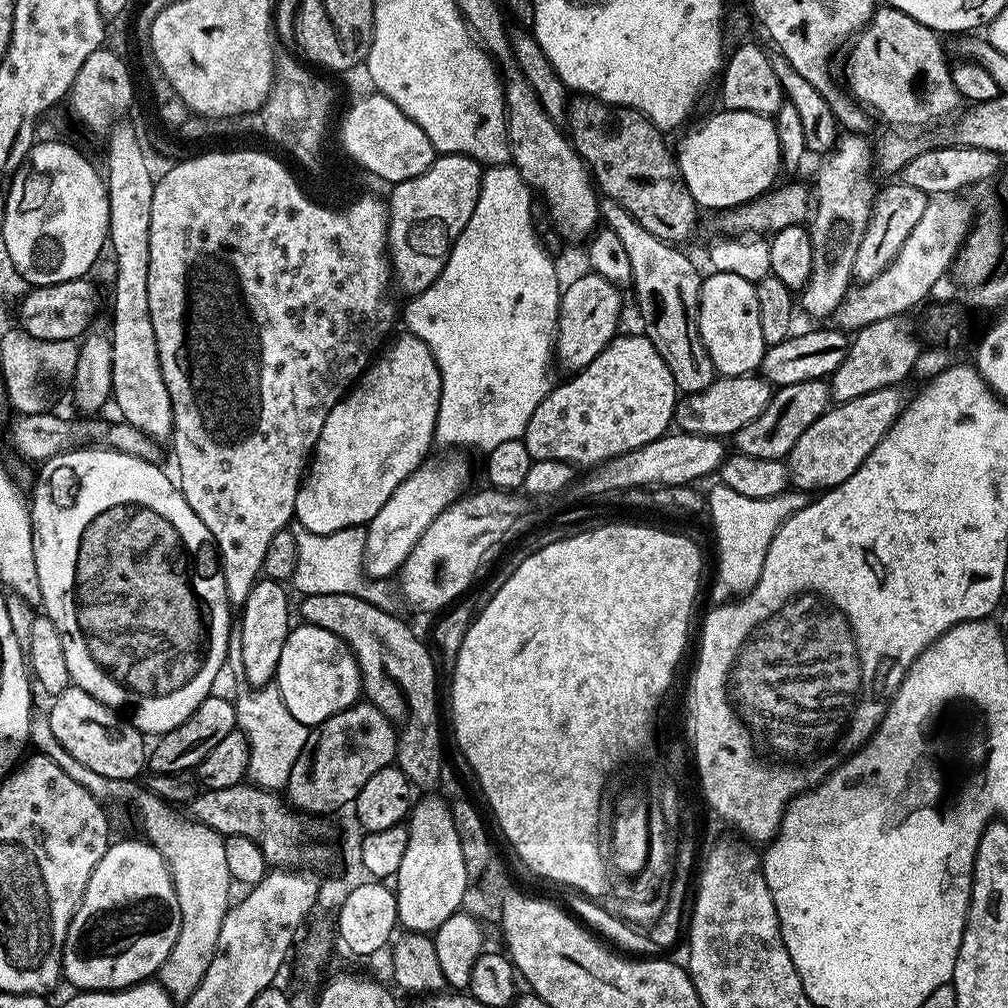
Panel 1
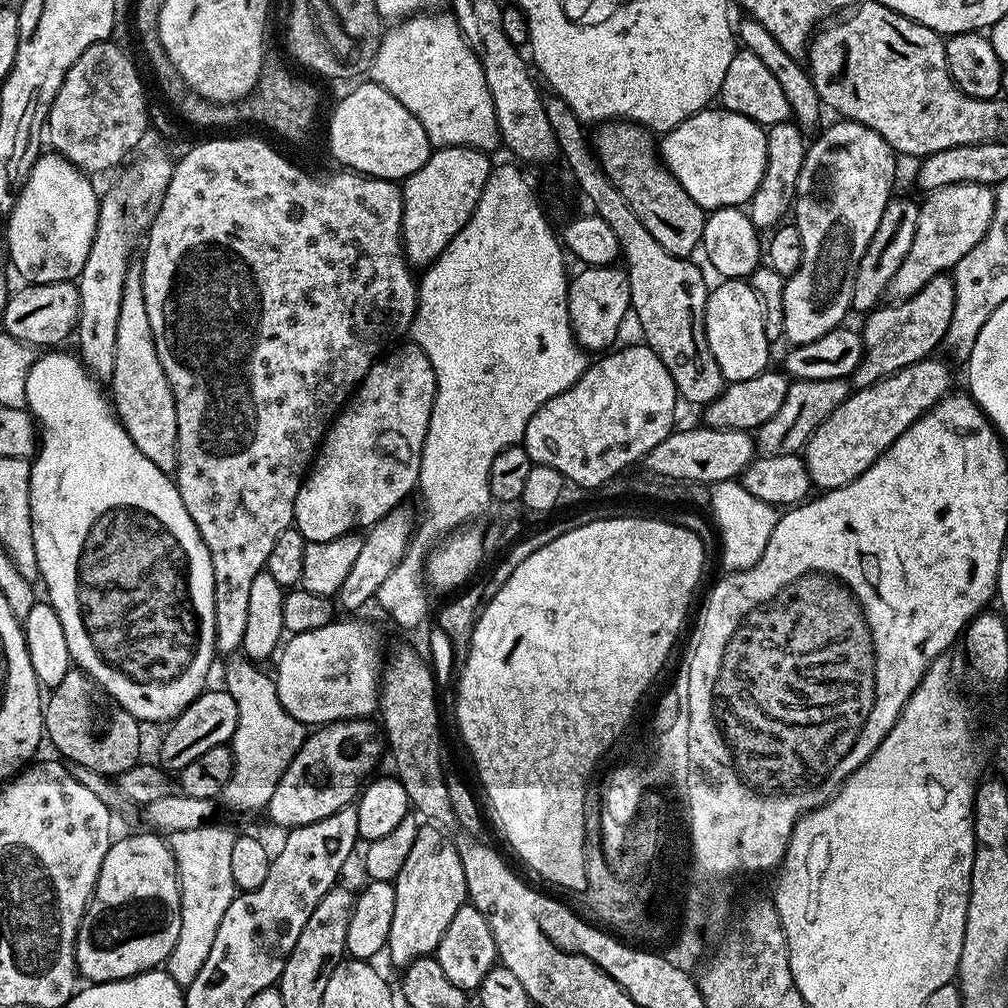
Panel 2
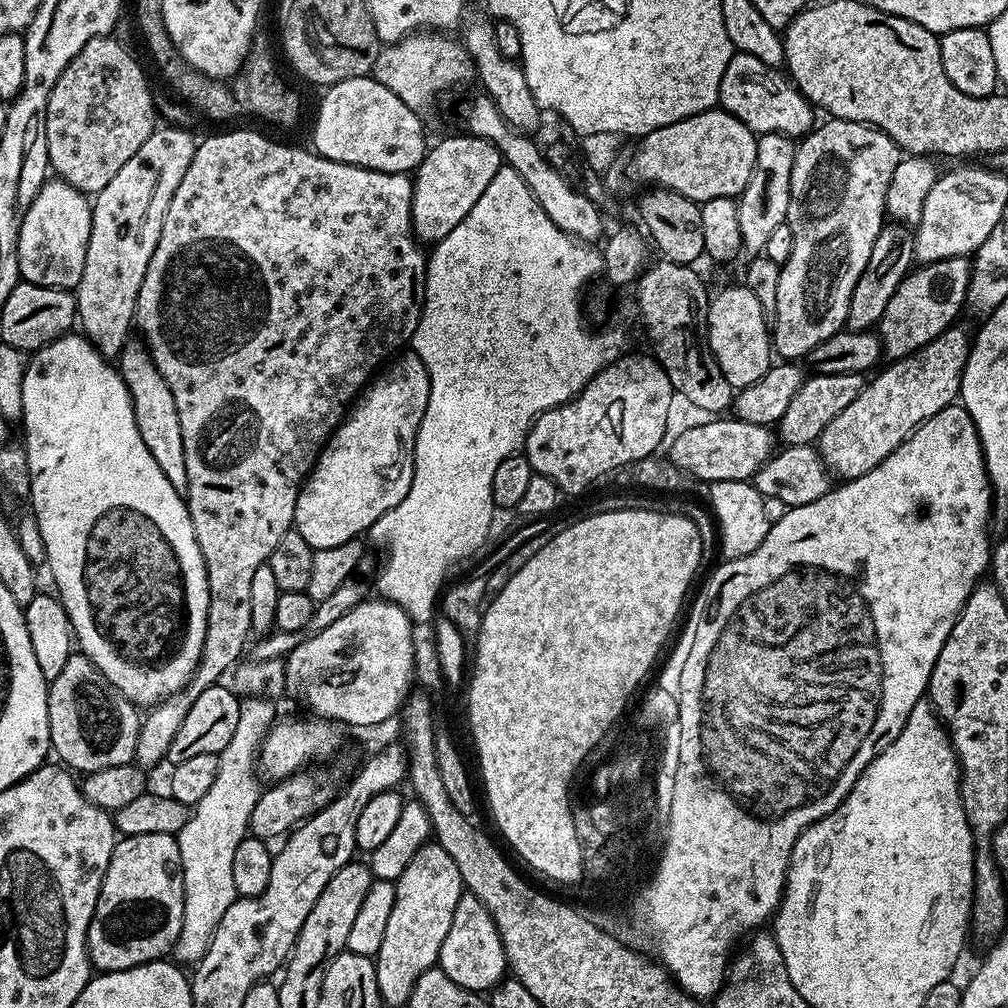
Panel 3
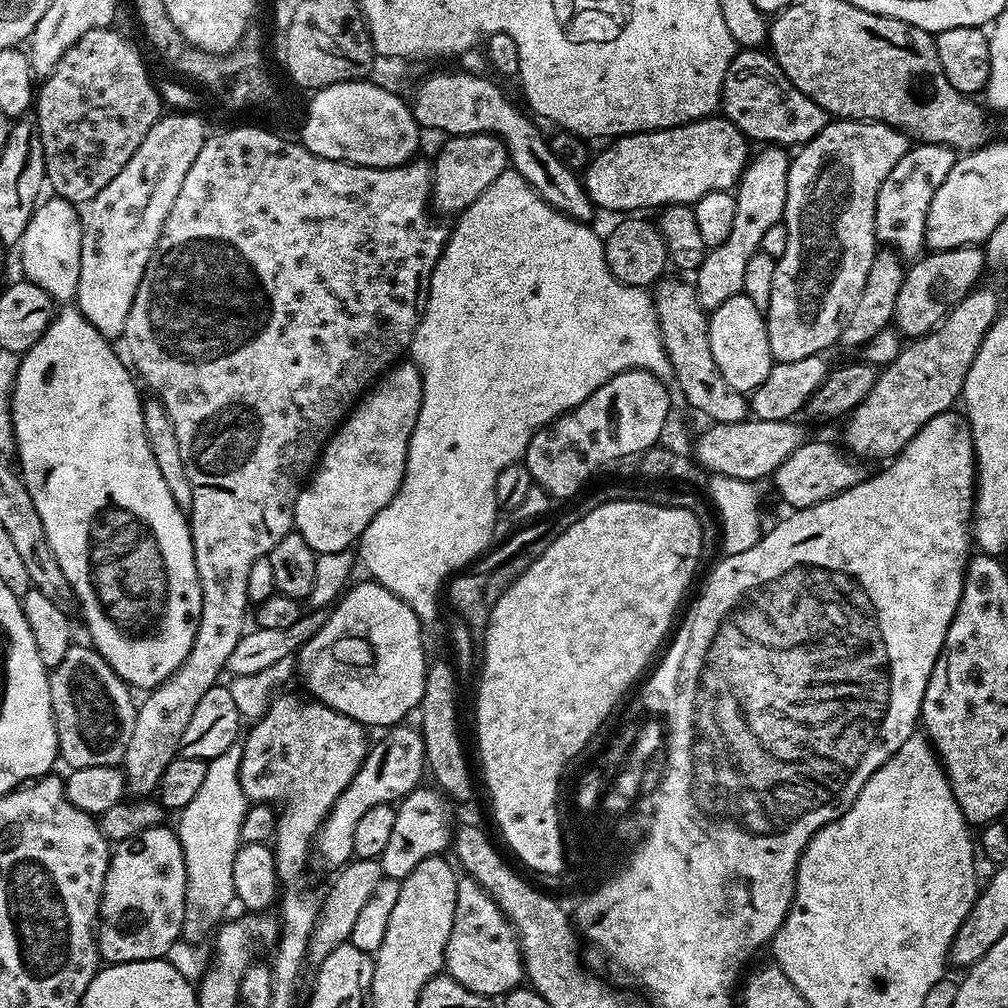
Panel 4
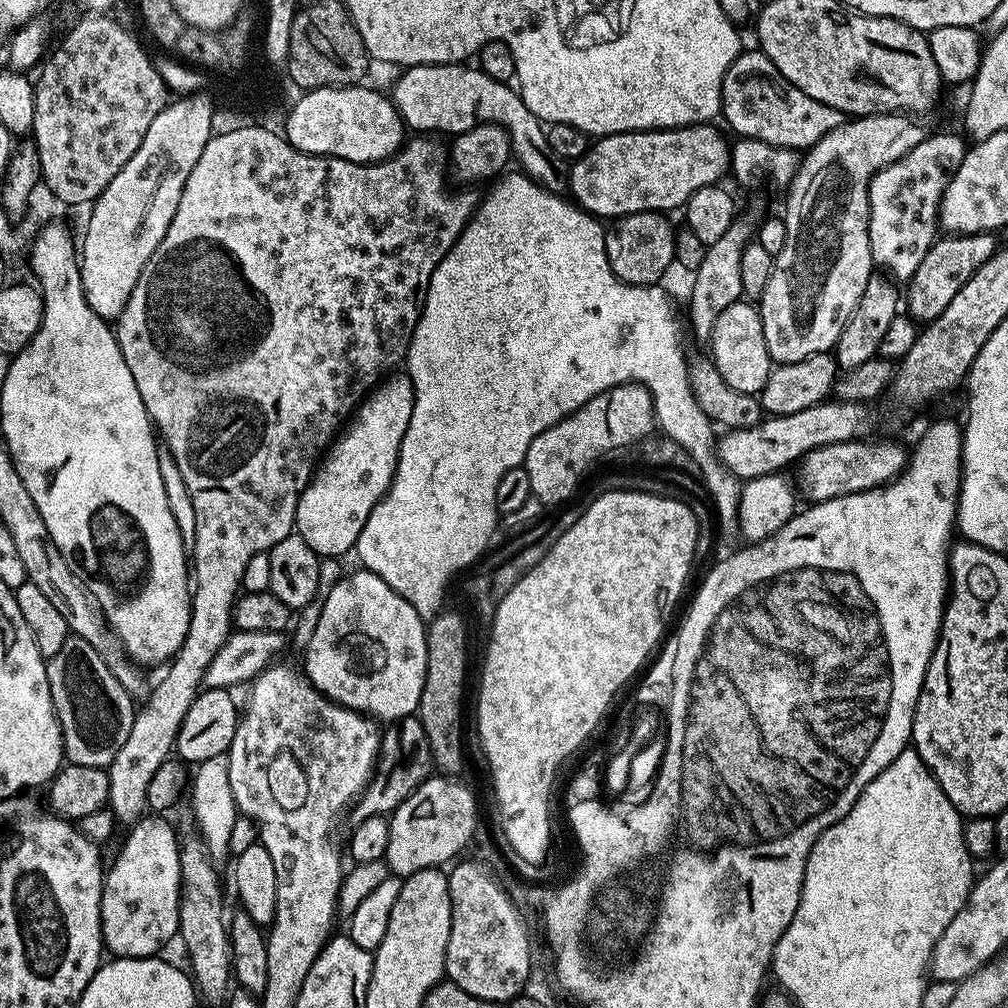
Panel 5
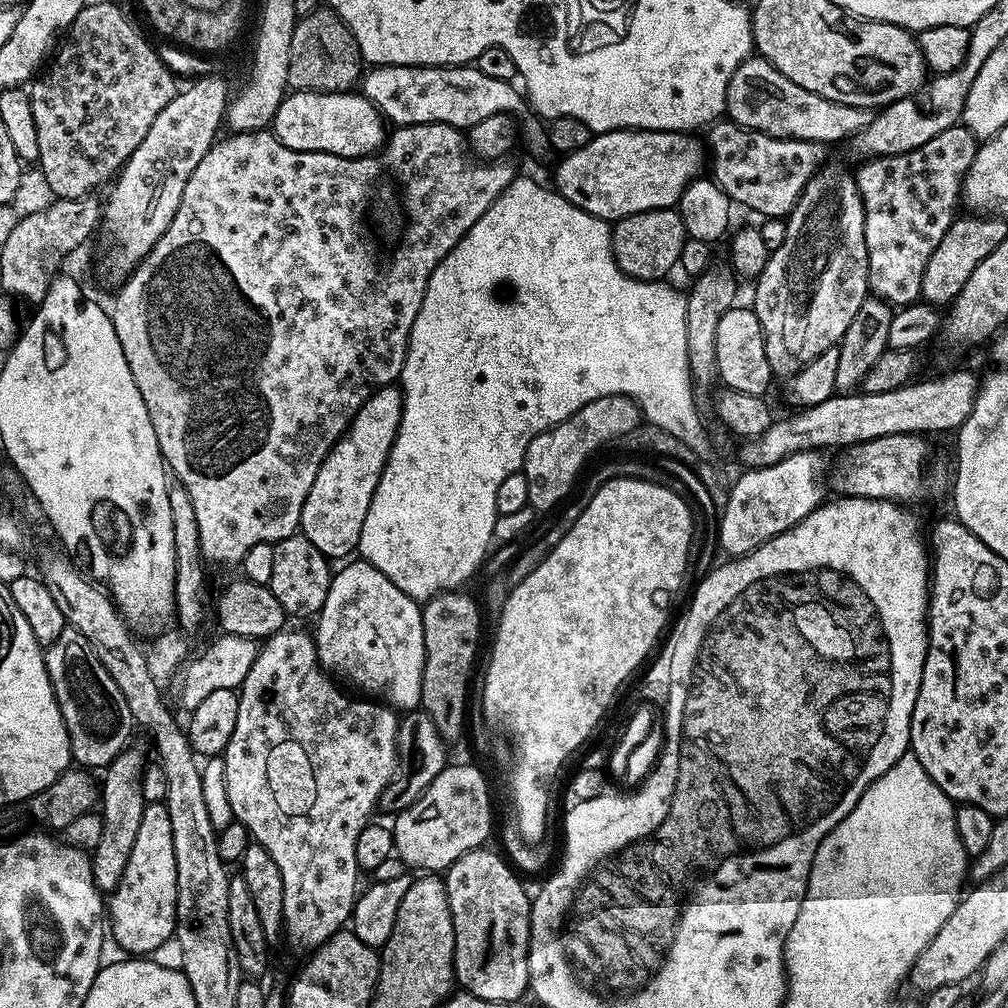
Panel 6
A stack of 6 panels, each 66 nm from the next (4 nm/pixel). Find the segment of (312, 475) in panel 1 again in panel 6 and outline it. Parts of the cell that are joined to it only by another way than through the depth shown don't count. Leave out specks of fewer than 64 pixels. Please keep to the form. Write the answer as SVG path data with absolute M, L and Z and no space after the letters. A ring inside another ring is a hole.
M399 387L375 389L322 462L318 478L314 478L310 494L306 494L306 506L302 506L299 531L310 538L310 542L314 542L324 556L348 558L352 556L351 552L357 551L362 522L366 522L366 510L370 510L374 490L378 490L382 470L400 432L403 409L404 393Z

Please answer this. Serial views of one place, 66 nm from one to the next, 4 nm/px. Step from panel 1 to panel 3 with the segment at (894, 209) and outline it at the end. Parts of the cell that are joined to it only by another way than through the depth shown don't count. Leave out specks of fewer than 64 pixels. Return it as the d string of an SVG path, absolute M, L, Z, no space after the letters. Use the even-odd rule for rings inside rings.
M895 222L885 223L884 229L874 238L874 250L870 250L870 259L866 262L866 270L862 270L862 278L854 286L854 294L850 294L850 310L847 327L853 332L866 332L875 329L880 323L882 314L886 314L886 306L890 298L904 281L904 277L914 267L916 241L909 225Z

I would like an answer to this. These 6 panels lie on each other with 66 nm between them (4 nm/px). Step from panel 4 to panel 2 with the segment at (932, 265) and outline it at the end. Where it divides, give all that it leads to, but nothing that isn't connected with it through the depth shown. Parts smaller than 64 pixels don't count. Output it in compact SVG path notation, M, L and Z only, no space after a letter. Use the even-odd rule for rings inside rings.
M941 274L926 282L918 294L899 302L877 306L863 317L864 356L852 372L850 384L853 389L869 388L882 378L902 370L919 360L927 360L932 352L944 343L944 335L954 314L954 282L951 275Z

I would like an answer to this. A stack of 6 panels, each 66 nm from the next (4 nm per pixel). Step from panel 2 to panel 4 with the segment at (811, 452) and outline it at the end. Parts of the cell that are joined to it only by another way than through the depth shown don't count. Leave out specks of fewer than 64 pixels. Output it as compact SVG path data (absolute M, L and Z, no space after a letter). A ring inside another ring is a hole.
M977 286L950 309L935 330L909 339L898 358L879 369L874 390L843 421L843 447L853 457L865 461L891 461L930 418L949 411L955 405L952 403L961 399L966 374L970 374L976 352L1001 307L1002 301L994 289Z

